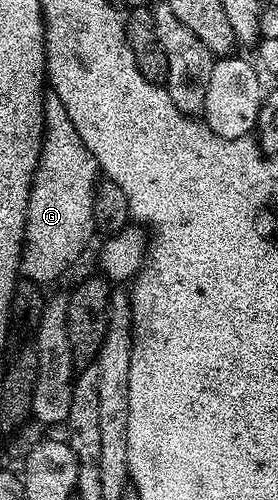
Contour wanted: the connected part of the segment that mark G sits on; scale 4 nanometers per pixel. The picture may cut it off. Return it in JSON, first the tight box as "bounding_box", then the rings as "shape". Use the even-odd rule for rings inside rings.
{"bounding_box":[21,90,100,286],"shape":[[[52,90],[45,93],[46,128],[42,149],[30,187],[26,211],[26,239],[22,245],[21,275],[39,286],[58,280],[78,259],[96,236],[94,190],[100,169],[92,150],[84,146],[64,102]]]}

